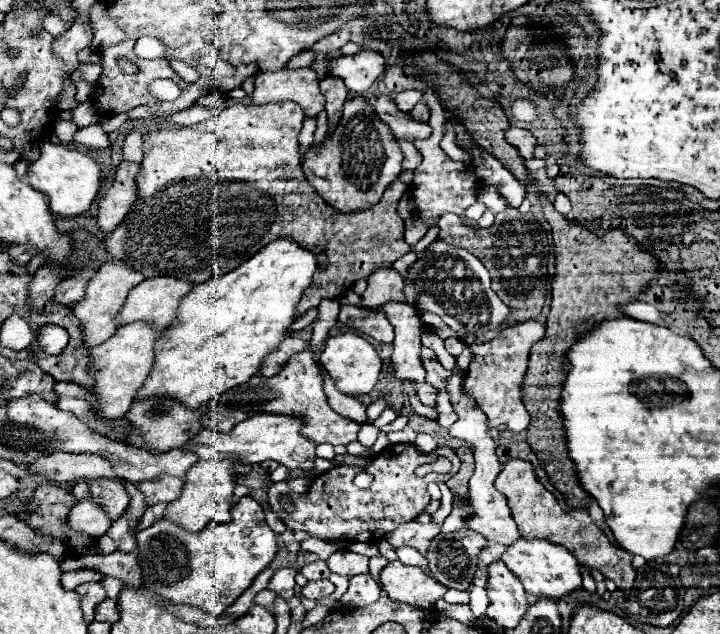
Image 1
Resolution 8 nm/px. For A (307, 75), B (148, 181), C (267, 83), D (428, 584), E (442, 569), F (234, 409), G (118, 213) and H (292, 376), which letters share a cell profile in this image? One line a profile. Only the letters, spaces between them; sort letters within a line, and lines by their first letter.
A C
B
D
E
F H
G

